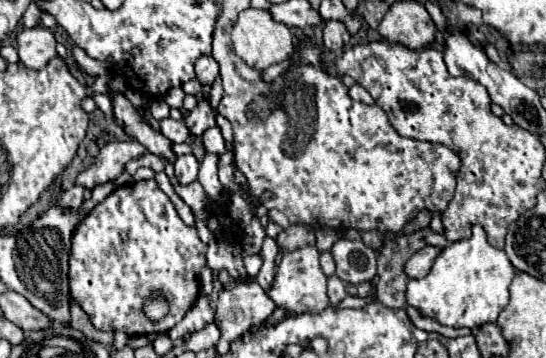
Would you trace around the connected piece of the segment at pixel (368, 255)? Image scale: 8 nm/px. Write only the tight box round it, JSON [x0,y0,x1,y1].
[332,239,376,285]

